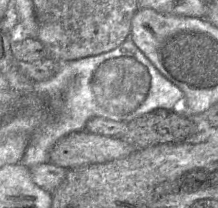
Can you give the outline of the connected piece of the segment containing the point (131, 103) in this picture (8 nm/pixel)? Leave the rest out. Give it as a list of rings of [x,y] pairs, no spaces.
[[[128,37],[117,48],[95,56],[60,62],[58,72],[46,81],[34,82],[36,93],[62,100],[58,118],[42,125],[30,135],[20,163],[27,168],[49,162],[53,146],[63,137],[83,131],[93,117],[129,122],[156,109],[176,110],[183,101],[183,92],[163,76]]]

